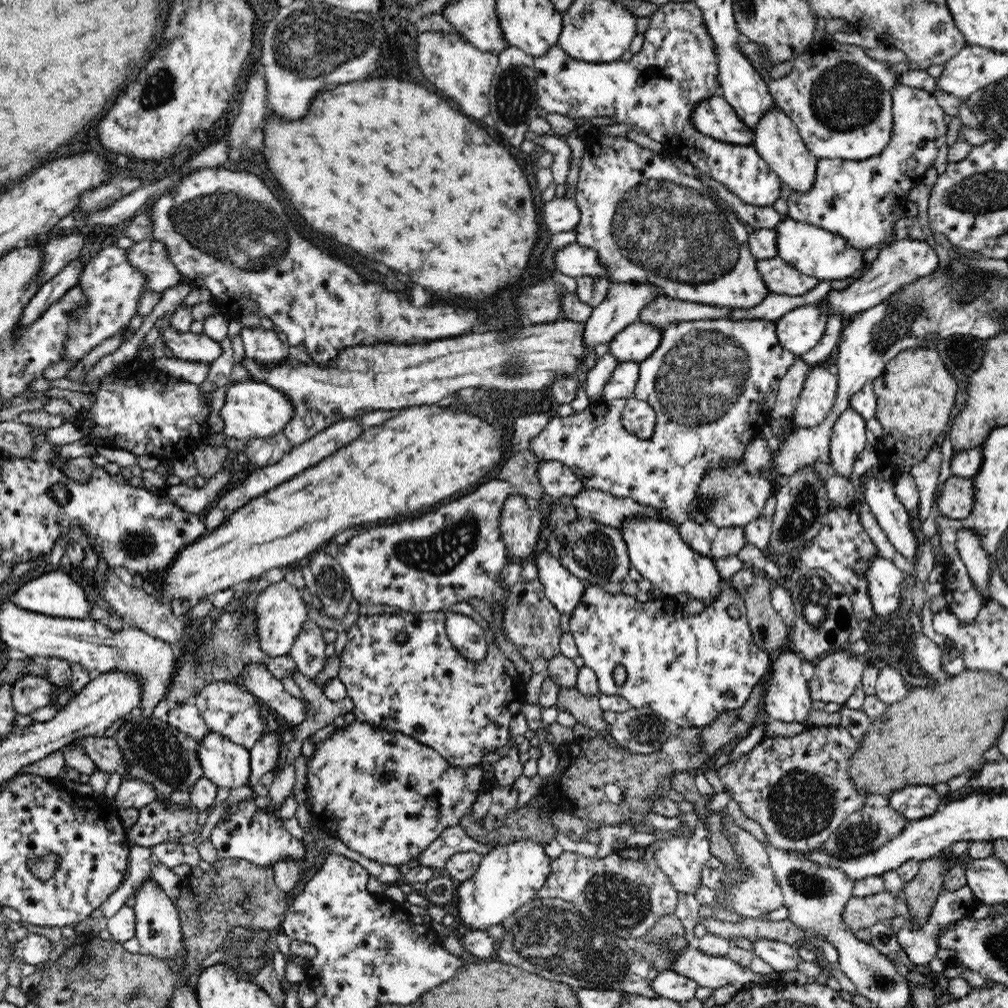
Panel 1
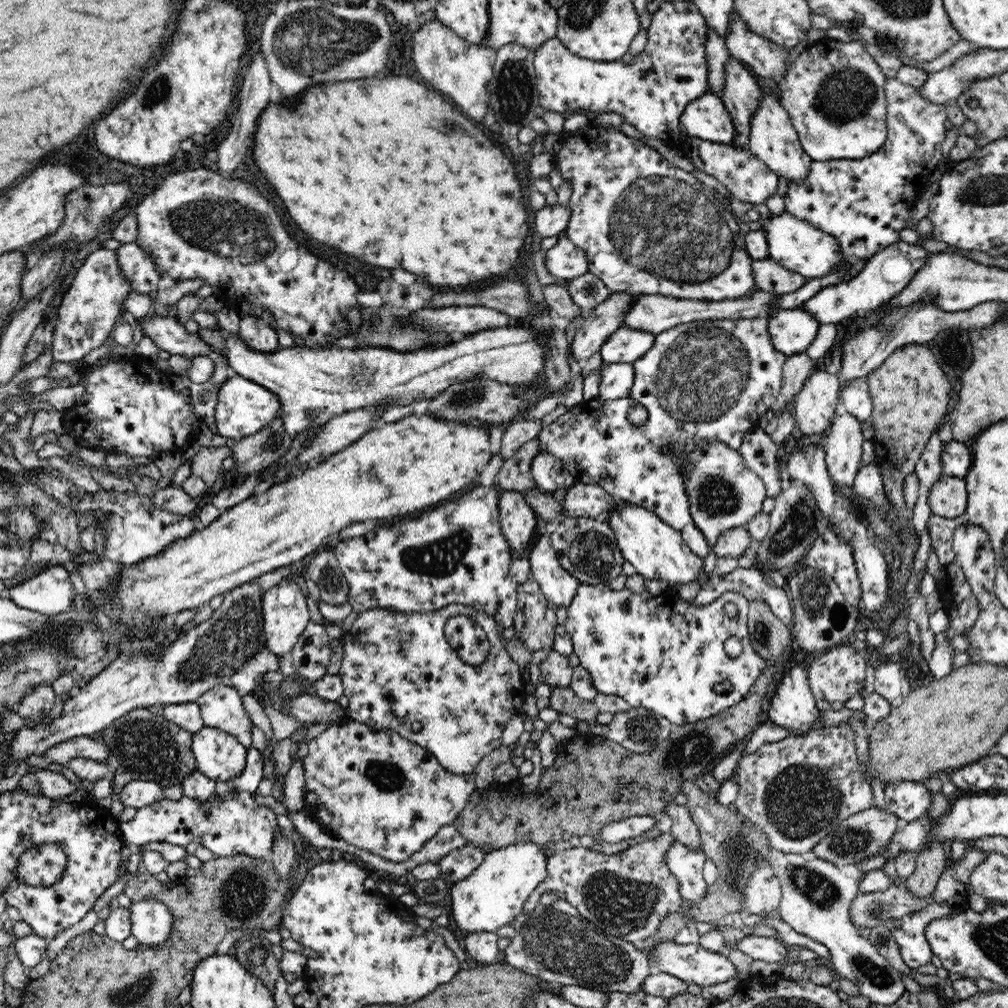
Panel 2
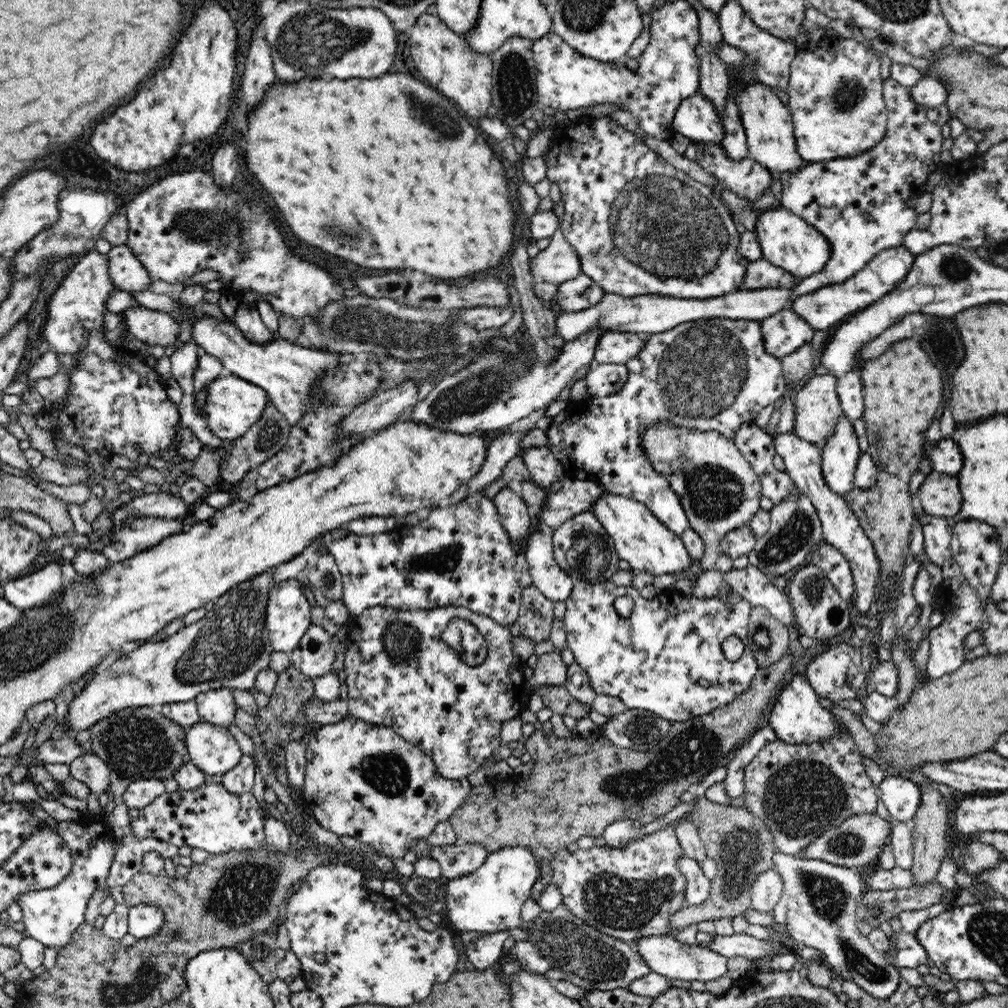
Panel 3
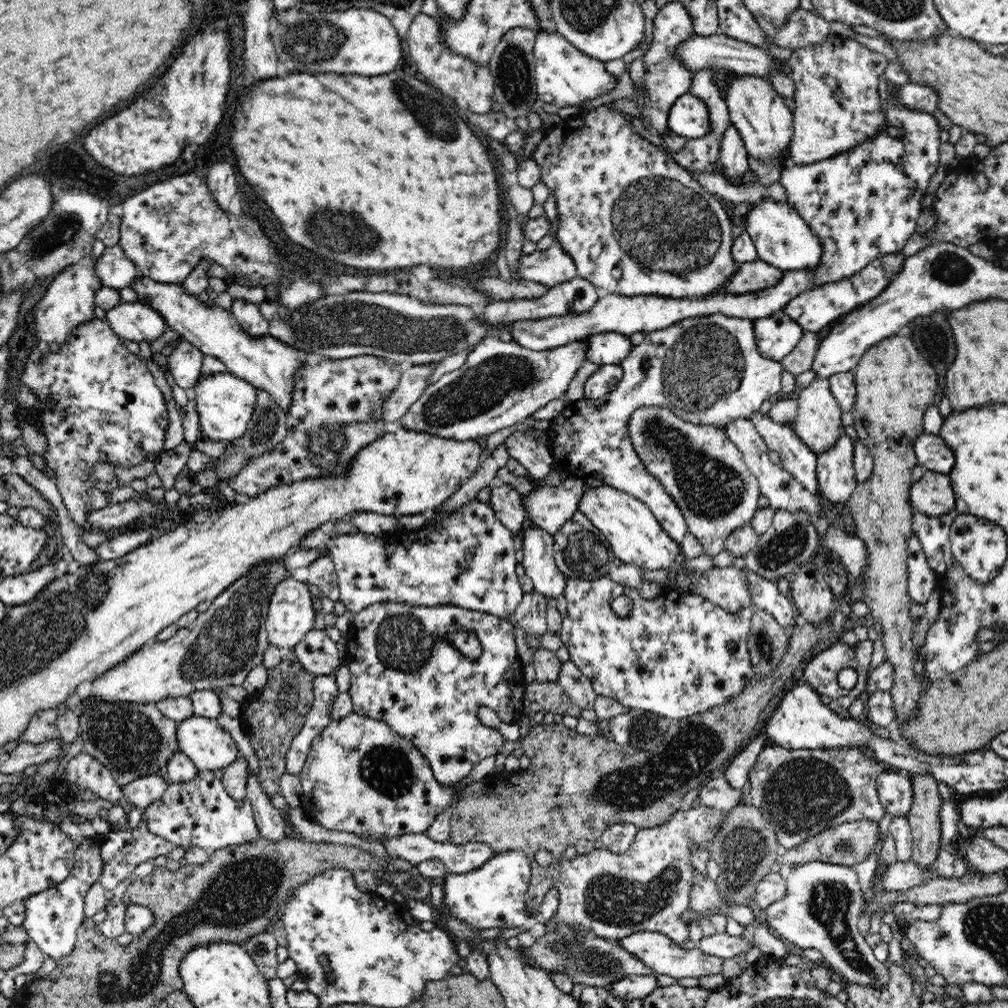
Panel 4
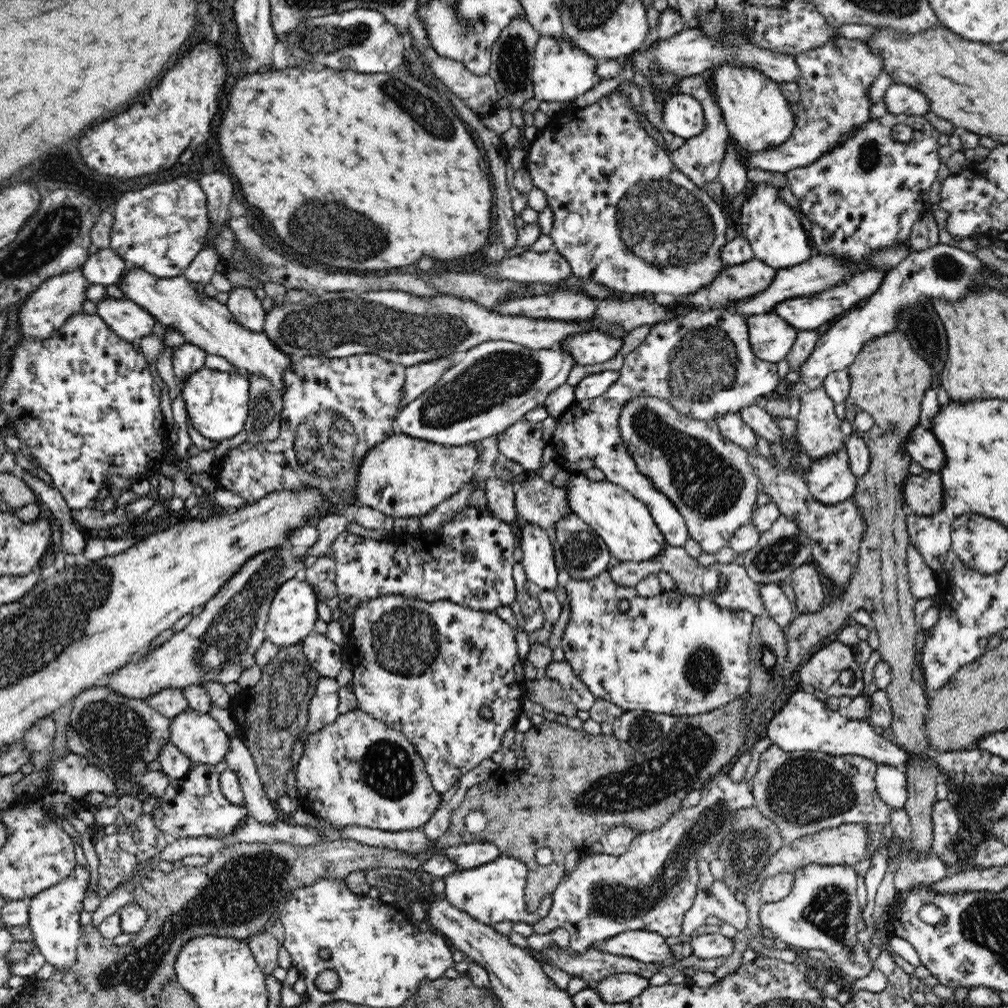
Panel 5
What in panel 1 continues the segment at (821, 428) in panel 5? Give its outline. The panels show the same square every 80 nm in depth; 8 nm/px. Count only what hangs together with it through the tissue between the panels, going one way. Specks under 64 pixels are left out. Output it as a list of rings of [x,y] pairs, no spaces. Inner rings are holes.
[[[812,366],[793,415],[794,423],[799,428],[816,428],[828,418],[834,407],[838,383],[838,377],[827,368]]]

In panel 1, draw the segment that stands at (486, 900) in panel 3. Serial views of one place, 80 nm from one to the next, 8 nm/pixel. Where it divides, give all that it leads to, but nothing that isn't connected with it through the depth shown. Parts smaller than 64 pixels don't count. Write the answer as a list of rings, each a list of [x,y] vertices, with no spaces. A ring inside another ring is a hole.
[[[526,839],[507,845],[494,846],[483,855],[478,870],[468,880],[460,882],[452,907],[458,910],[462,926],[471,927],[472,930],[488,931],[493,926],[503,925],[518,909],[531,902],[538,890],[543,888],[549,870],[550,859],[544,851],[544,845],[536,841]]]

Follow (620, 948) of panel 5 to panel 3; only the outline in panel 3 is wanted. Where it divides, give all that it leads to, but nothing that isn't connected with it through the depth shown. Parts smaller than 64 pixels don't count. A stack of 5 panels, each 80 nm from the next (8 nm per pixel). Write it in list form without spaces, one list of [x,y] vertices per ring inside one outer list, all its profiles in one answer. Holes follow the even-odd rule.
[[[670,935],[646,936],[634,942],[638,955],[651,971],[660,976],[686,980],[686,982],[692,982],[692,980],[708,982],[708,980],[716,980],[727,973],[727,959],[706,947],[685,945]]]

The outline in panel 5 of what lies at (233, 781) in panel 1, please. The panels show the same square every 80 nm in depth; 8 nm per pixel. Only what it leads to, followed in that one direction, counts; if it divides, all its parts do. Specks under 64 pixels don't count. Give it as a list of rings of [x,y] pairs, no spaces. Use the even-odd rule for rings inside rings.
[[[186,708],[170,718],[169,740],[191,762],[213,764],[224,760],[228,752],[228,735],[206,712]]]

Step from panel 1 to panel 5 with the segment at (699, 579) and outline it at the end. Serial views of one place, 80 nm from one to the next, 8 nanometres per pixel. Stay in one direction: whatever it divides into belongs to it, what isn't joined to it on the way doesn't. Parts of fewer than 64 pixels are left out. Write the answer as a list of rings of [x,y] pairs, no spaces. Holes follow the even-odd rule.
[[[583,472],[570,475],[565,485],[570,512],[578,515],[600,535],[609,553],[620,561],[640,562],[658,557],[663,552],[666,546],[664,535],[656,527],[644,502],[605,479],[596,482]]]

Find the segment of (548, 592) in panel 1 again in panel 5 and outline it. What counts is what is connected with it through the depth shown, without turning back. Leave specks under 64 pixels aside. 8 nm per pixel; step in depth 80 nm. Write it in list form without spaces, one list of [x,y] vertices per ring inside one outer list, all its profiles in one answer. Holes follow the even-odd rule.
[[[526,523],[521,529],[521,534],[517,544],[522,546],[521,563],[525,568],[525,573],[529,581],[538,586],[540,590],[554,590],[558,586],[558,576],[561,576],[556,569],[555,554],[552,552],[554,545],[552,537],[536,524]]]

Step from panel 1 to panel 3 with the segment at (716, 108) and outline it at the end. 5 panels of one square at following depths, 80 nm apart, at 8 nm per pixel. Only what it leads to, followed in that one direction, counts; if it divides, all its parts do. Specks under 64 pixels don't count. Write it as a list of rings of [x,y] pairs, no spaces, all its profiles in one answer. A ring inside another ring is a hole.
[[[700,93],[680,101],[672,118],[672,128],[692,141],[720,144],[724,138],[724,123],[716,107]]]

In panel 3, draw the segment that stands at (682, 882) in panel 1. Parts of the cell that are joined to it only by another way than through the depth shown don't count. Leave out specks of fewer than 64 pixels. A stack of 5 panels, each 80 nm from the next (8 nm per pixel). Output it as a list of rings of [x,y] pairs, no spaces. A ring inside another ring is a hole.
[[[682,857],[679,860],[679,869],[687,878],[686,904],[700,906],[710,900],[712,894],[711,880],[702,872],[702,868],[692,857]]]

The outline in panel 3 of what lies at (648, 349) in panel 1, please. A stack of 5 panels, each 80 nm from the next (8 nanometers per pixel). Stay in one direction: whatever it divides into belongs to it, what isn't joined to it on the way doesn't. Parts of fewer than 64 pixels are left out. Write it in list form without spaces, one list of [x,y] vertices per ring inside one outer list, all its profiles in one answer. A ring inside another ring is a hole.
[[[605,331],[596,342],[593,364],[624,365],[640,352],[644,343],[645,337],[636,333]]]

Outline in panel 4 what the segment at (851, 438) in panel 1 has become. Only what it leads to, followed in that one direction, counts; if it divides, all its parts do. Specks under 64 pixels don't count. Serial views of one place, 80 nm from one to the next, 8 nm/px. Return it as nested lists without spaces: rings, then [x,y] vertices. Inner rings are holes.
[[[842,435],[836,446],[816,460],[817,493],[834,503],[845,503],[854,493],[856,481],[853,466],[853,443]]]

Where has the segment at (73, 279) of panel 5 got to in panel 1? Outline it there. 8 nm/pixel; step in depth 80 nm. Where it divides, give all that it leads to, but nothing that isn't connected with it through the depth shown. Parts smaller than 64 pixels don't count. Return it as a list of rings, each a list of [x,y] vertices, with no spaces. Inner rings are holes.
[[[116,245],[108,246],[97,252],[82,268],[78,278],[78,287],[84,293],[84,300],[78,304],[78,310],[72,312],[68,322],[68,332],[62,344],[62,360],[76,362],[88,355],[101,342],[120,330],[128,328],[130,318],[136,315],[138,298],[146,292],[144,275],[130,267],[126,261],[126,249]]]

